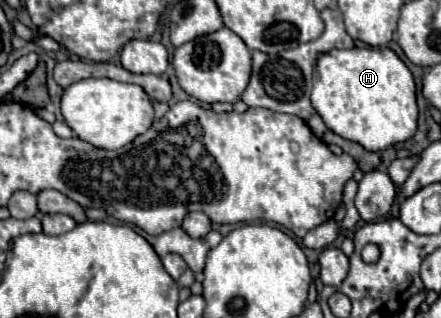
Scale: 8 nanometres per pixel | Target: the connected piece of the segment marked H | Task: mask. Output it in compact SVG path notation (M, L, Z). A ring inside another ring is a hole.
M388 47L332 49L316 62L312 105L326 127L370 151L384 151L416 133L416 85L410 69Z

